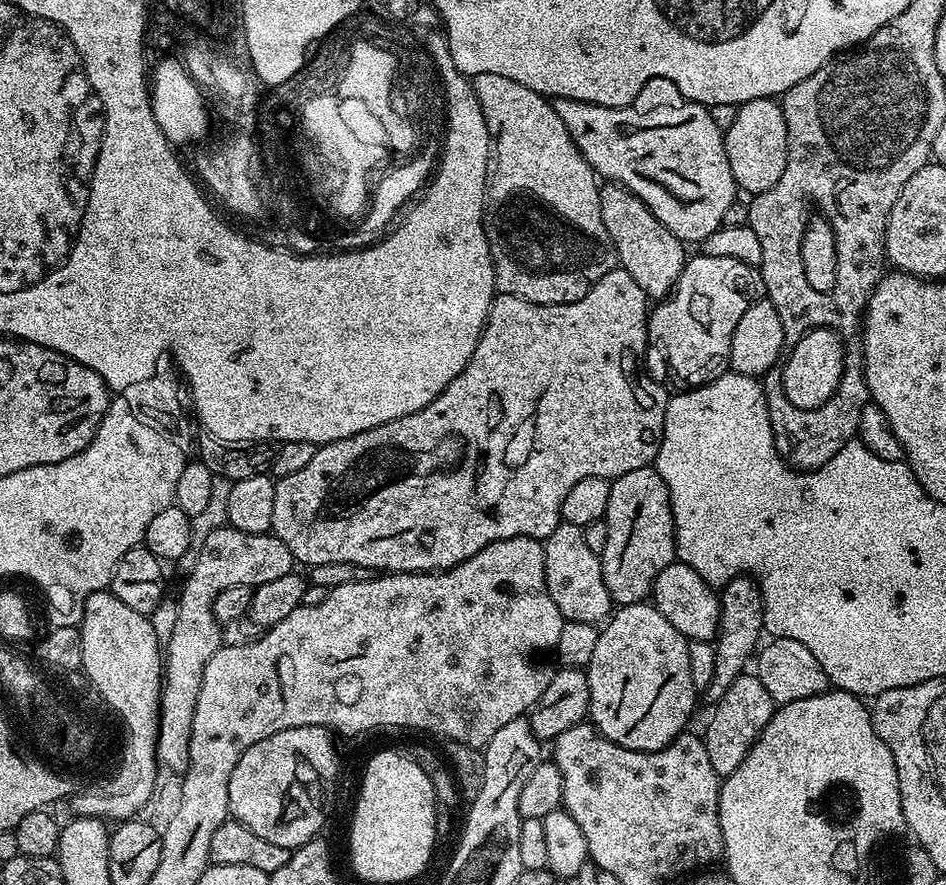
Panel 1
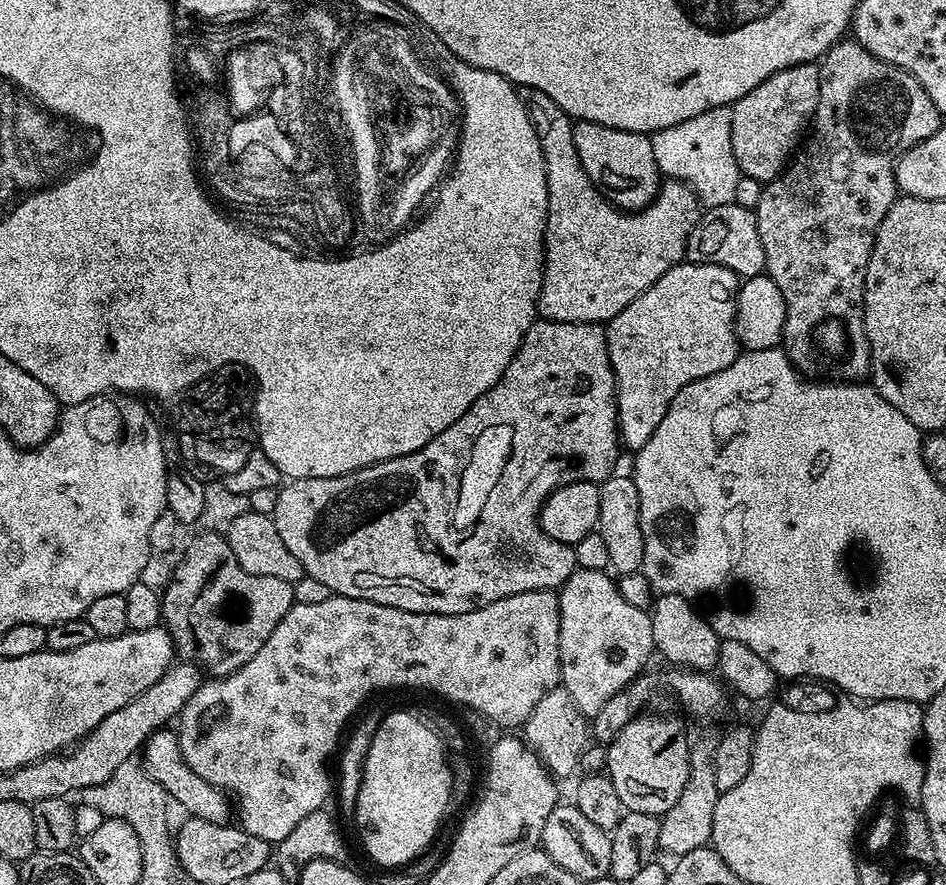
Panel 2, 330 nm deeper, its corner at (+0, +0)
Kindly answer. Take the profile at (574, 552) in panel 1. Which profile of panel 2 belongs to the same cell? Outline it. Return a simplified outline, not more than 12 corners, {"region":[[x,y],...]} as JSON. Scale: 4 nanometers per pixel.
{"region":[[608,572],[560,587],[560,684],[593,717],[654,656]]}

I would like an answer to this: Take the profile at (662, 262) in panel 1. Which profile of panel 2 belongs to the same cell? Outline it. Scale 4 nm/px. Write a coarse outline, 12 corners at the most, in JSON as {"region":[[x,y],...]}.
{"region":[[577,120],[582,170],[617,208],[662,191],[651,135]]}

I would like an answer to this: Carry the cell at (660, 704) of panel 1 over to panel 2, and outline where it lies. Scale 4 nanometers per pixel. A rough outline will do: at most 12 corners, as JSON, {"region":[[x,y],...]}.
{"region":[[637,714],[607,745],[623,807],[657,817],[682,798],[690,739]]}

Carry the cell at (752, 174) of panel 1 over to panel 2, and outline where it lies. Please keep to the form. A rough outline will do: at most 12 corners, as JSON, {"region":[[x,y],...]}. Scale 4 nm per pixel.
{"region":[[812,62],[766,78],[731,105],[743,175],[788,167],[818,106]]}

